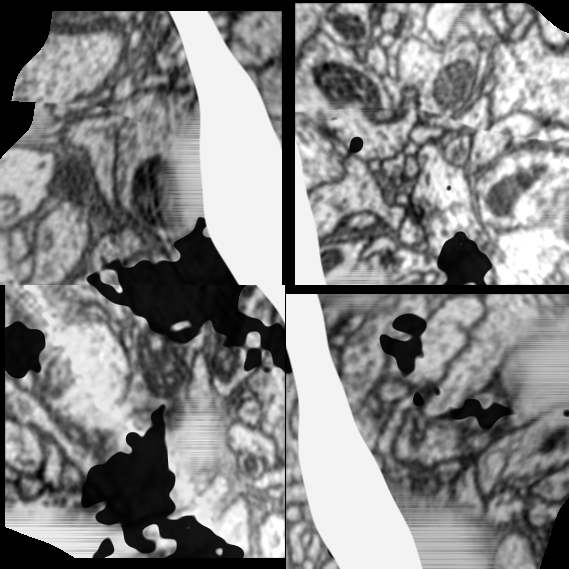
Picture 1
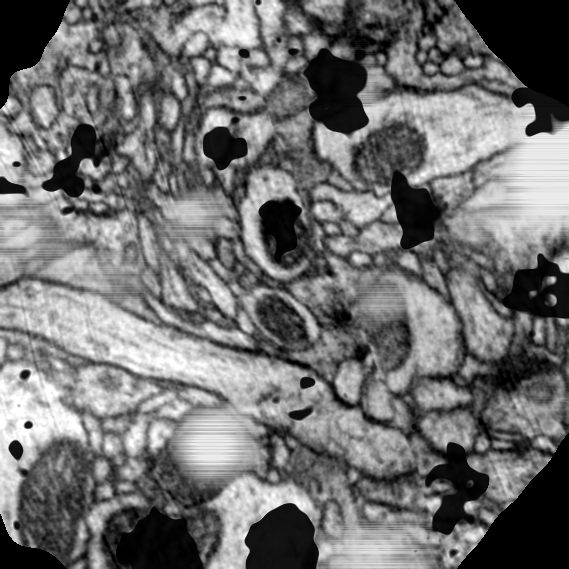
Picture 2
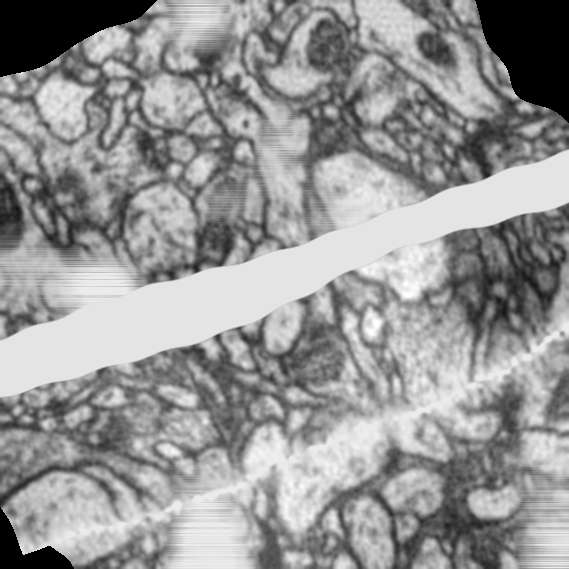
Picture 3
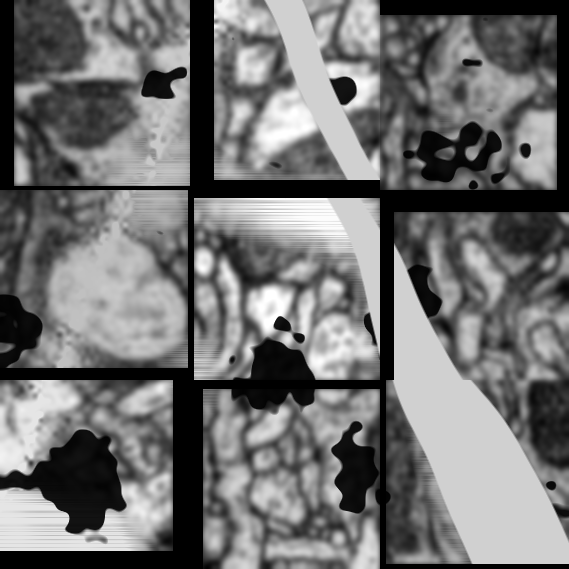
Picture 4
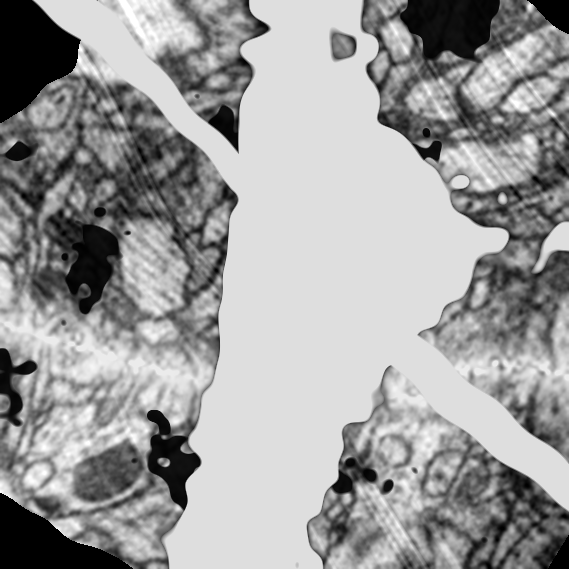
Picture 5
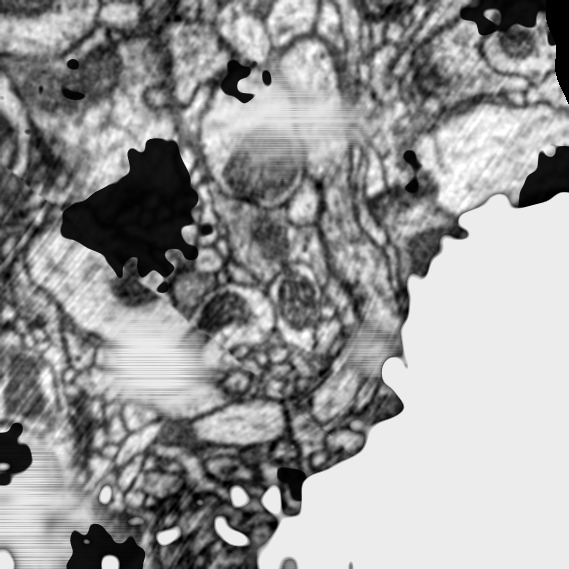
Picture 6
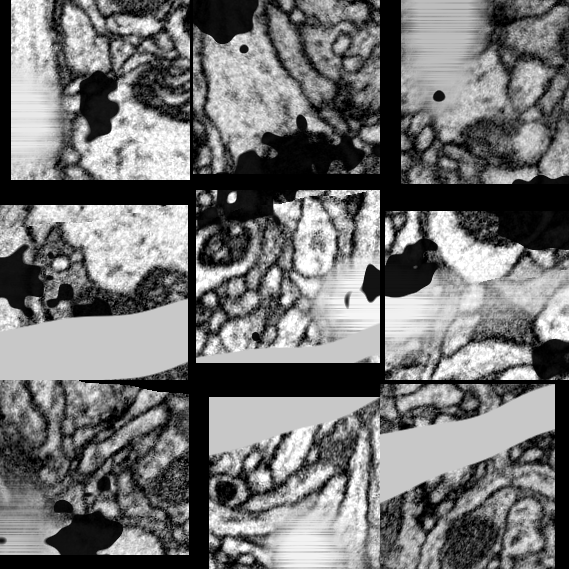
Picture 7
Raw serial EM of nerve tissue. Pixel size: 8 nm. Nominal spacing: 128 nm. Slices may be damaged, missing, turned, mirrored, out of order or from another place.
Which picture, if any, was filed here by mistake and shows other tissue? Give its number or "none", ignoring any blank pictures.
1

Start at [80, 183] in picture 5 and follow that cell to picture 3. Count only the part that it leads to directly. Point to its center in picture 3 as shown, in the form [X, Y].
[428, 149]

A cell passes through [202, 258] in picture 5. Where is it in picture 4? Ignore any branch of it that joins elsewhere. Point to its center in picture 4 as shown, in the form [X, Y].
[204, 298]

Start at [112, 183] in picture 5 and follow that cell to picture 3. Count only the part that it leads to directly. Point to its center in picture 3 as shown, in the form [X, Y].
[432, 173]

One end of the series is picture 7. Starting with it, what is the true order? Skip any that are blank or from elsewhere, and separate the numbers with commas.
7, 2, 6, 4, 3, 5

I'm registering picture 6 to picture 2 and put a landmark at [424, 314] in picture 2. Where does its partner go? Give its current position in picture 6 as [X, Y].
[216, 134]

